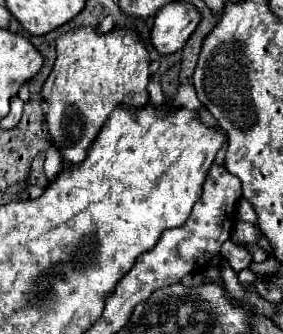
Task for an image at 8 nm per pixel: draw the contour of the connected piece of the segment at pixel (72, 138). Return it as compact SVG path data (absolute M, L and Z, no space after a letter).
M84 26L56 40L56 62L42 86L42 98L50 106L46 126L52 146L60 150L64 164L78 164L86 158L88 146L116 104L140 108L148 102L148 64L148 50L142 38L130 28L112 28L102 34L96 26Z

